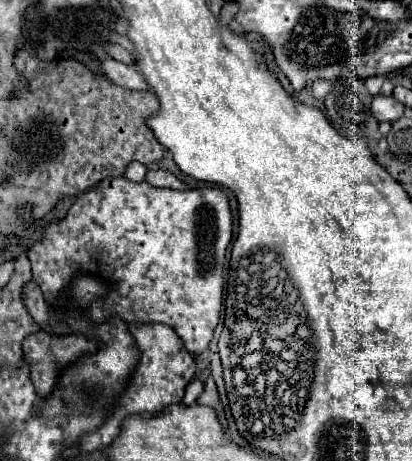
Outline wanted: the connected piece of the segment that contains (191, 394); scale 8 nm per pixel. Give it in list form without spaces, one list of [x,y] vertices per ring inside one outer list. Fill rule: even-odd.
[[[193,379],[193,381],[189,383],[189,387],[185,389],[183,403],[185,403],[185,405],[191,405],[191,403],[195,403],[195,399],[201,395],[201,391],[203,391],[203,383],[201,383],[199,379]]]

